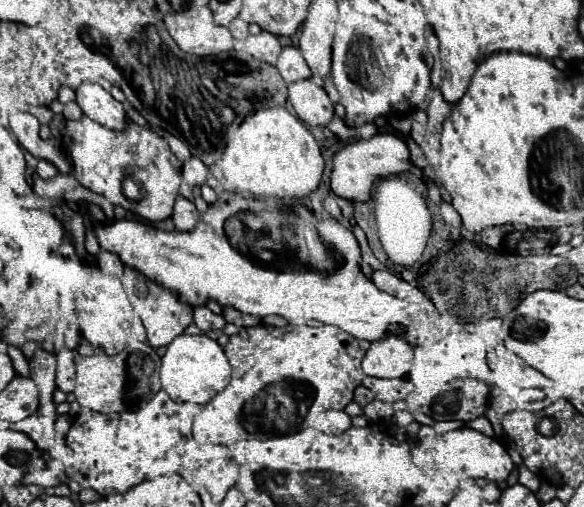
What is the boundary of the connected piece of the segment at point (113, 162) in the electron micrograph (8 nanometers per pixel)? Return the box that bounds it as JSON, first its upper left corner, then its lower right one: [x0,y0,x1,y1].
[65,115,183,223]

